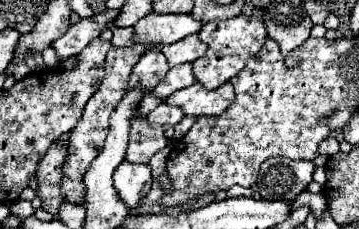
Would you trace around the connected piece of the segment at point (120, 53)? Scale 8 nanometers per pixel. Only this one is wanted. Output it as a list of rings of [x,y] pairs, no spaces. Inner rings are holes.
[[[130,45],[130,47],[112,47],[106,55],[106,75],[100,83],[100,91],[96,91],[96,97],[88,101],[88,107],[84,107],[84,115],[80,117],[80,123],[70,131],[68,137],[68,157],[62,165],[62,197],[70,203],[82,205],[86,201],[86,185],[84,185],[84,173],[88,165],[96,159],[96,155],[102,151],[106,133],[108,133],[108,119],[114,107],[120,103],[120,99],[126,95],[128,89],[128,75],[144,53],[142,45]]]

